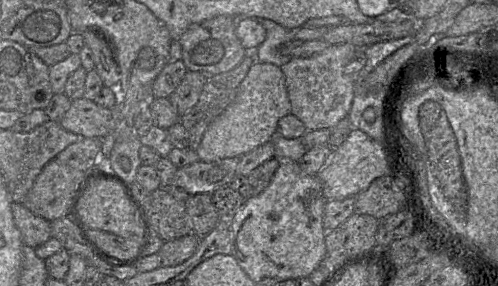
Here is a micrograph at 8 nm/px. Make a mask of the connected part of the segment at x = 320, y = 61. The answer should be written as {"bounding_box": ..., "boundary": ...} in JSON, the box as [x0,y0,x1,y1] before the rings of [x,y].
{"bounding_box":[281,44,358,131],"boundary":[[[335,44],[311,57],[294,57],[281,66],[285,76],[291,114],[299,118],[307,131],[331,129],[347,117],[355,96],[355,77],[347,75],[344,67],[352,60],[358,47]]]}

